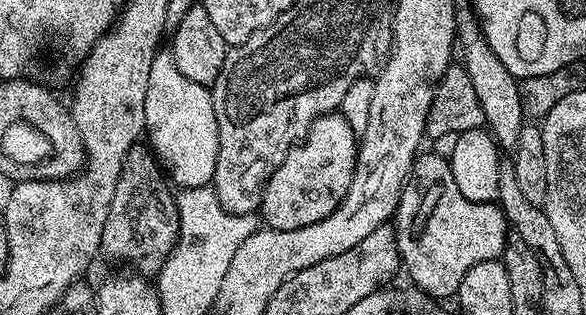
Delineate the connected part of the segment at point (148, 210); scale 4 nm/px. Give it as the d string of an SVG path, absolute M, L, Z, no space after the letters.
M144 145L133 146L115 184L111 212L107 212L107 224L103 224L100 253L117 262L130 262L130 267L142 276L155 276L175 248L178 232L177 200L156 155Z

